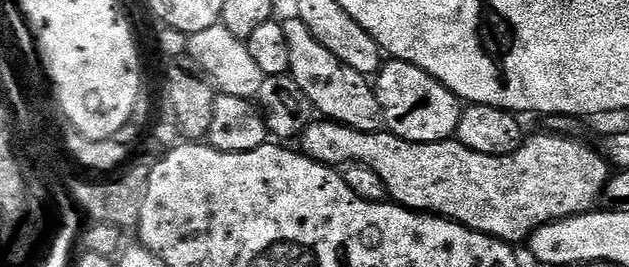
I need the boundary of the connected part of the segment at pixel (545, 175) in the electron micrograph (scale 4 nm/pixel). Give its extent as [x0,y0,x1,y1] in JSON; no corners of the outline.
[299,118,611,246]

